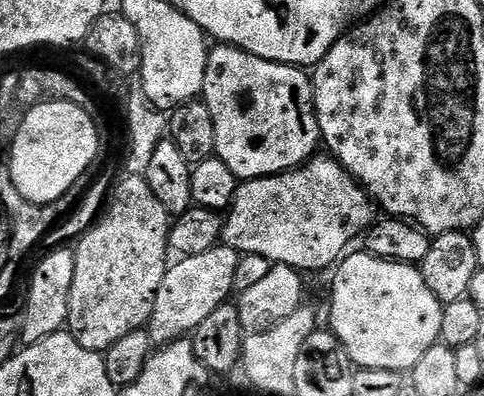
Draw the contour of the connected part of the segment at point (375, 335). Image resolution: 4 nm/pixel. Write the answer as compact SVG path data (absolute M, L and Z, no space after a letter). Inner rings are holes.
M366 251L355 252L348 252L334 270L335 278L331 281L329 294L332 305L330 332L337 335L345 351L349 351L351 362L359 369L410 371L421 355L425 355L425 351L439 341L444 304L436 299L429 287L425 287L423 274L416 266L386 261Z

